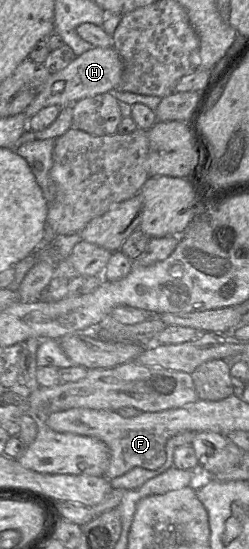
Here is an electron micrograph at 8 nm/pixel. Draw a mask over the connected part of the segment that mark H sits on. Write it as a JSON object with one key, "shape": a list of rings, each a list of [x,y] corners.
{"shape":[[[94,47],[77,56],[66,68],[51,74],[40,93],[24,111],[27,119],[49,106],[65,107],[118,87],[123,73],[123,62],[114,47]]]}

